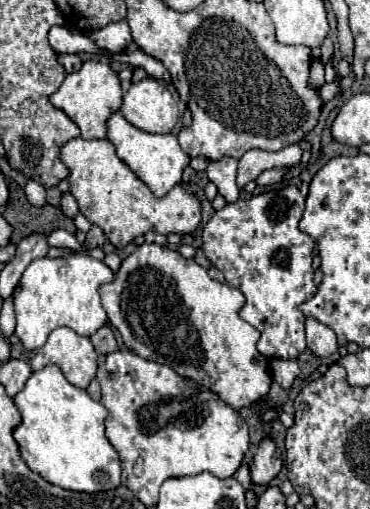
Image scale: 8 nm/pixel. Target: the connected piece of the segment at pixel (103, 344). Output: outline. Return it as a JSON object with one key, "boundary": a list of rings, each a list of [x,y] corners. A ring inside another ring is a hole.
{"boundary":[[[103,326],[101,330],[97,330],[93,336],[91,336],[91,342],[97,350],[97,354],[111,354],[117,350],[117,342],[115,342],[115,334],[109,326]]]}

